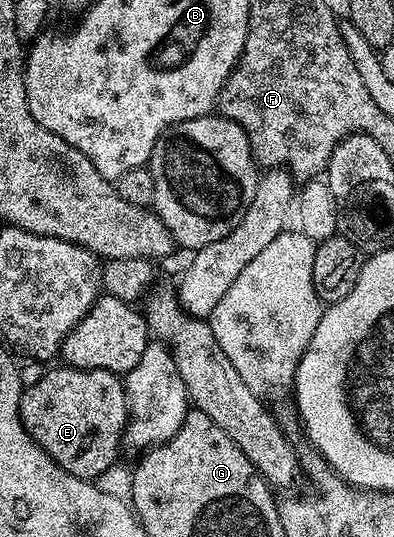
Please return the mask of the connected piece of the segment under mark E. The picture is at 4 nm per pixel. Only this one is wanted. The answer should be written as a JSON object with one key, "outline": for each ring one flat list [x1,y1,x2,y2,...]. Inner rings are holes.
{"outline":[[71,367,49,368,38,383,30,387,20,399,20,421,24,430,70,475,84,481,95,482,116,461,116,452,122,449,124,429,128,426,128,400,124,394,124,382,119,376,101,369,73,369],[80,381,96,381,96,413,92,410,92,397]]}

